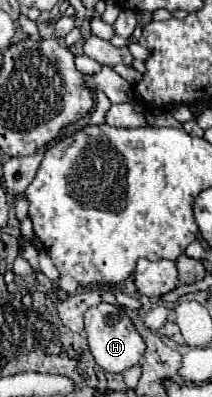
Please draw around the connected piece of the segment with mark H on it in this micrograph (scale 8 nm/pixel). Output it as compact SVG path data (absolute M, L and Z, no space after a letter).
M100 304L88 310L88 314L84 316L86 322L86 334L88 334L88 344L90 344L90 352L94 356L94 360L98 362L98 366L104 372L110 374L120 374L132 366L138 366L146 344L142 340L142 336L136 332L136 328L132 326L130 318L126 316L124 308L114 306L114 304Z

